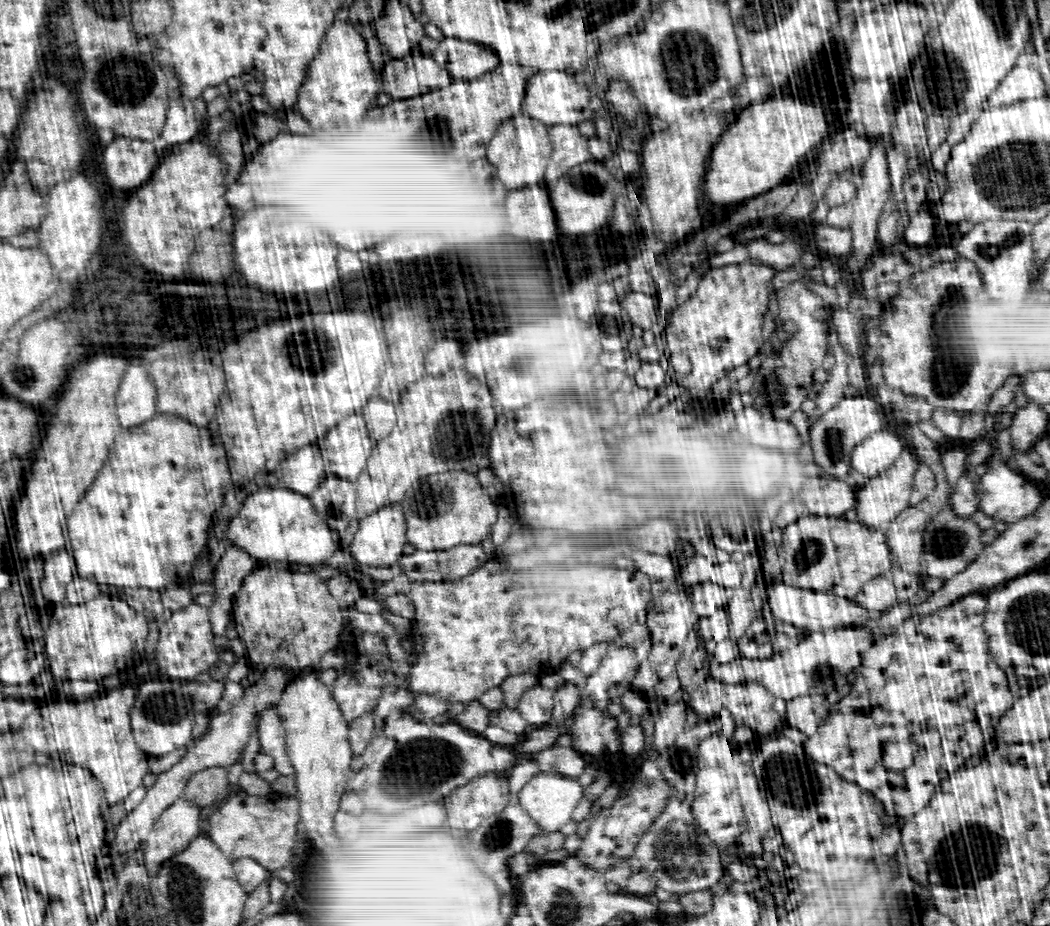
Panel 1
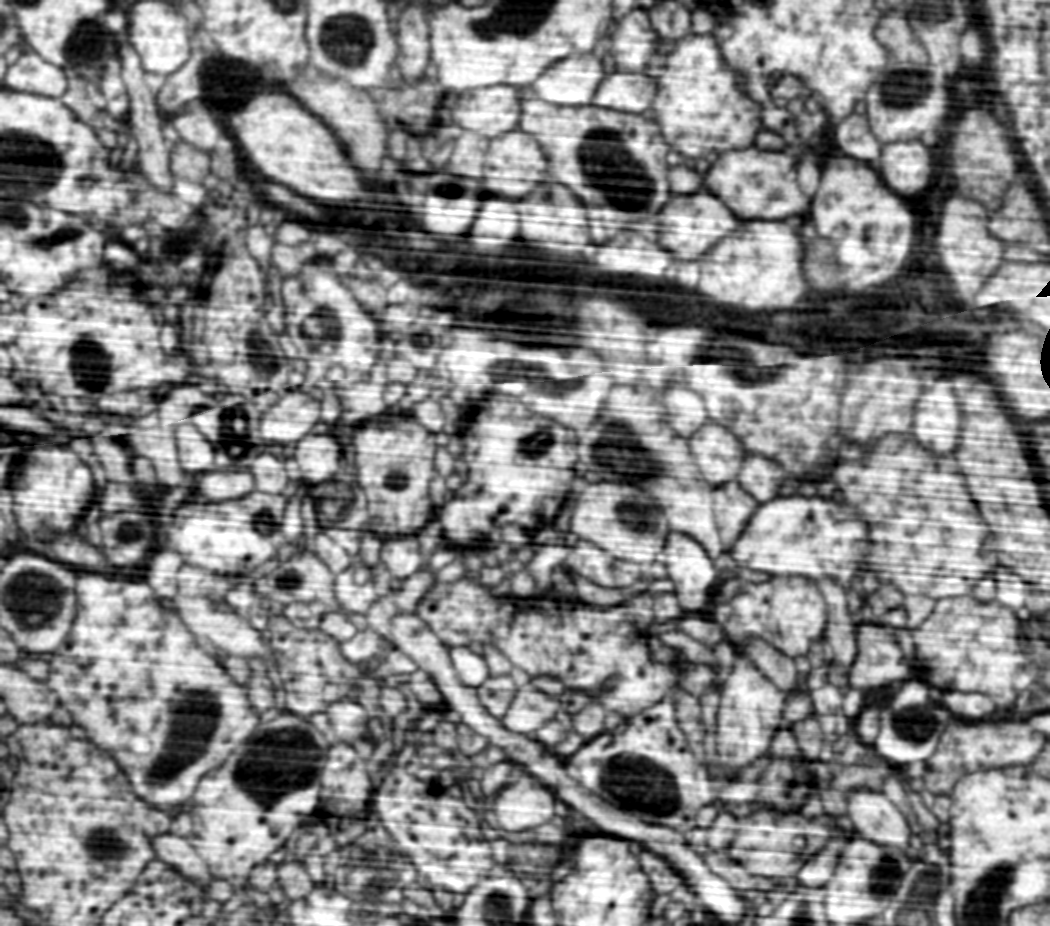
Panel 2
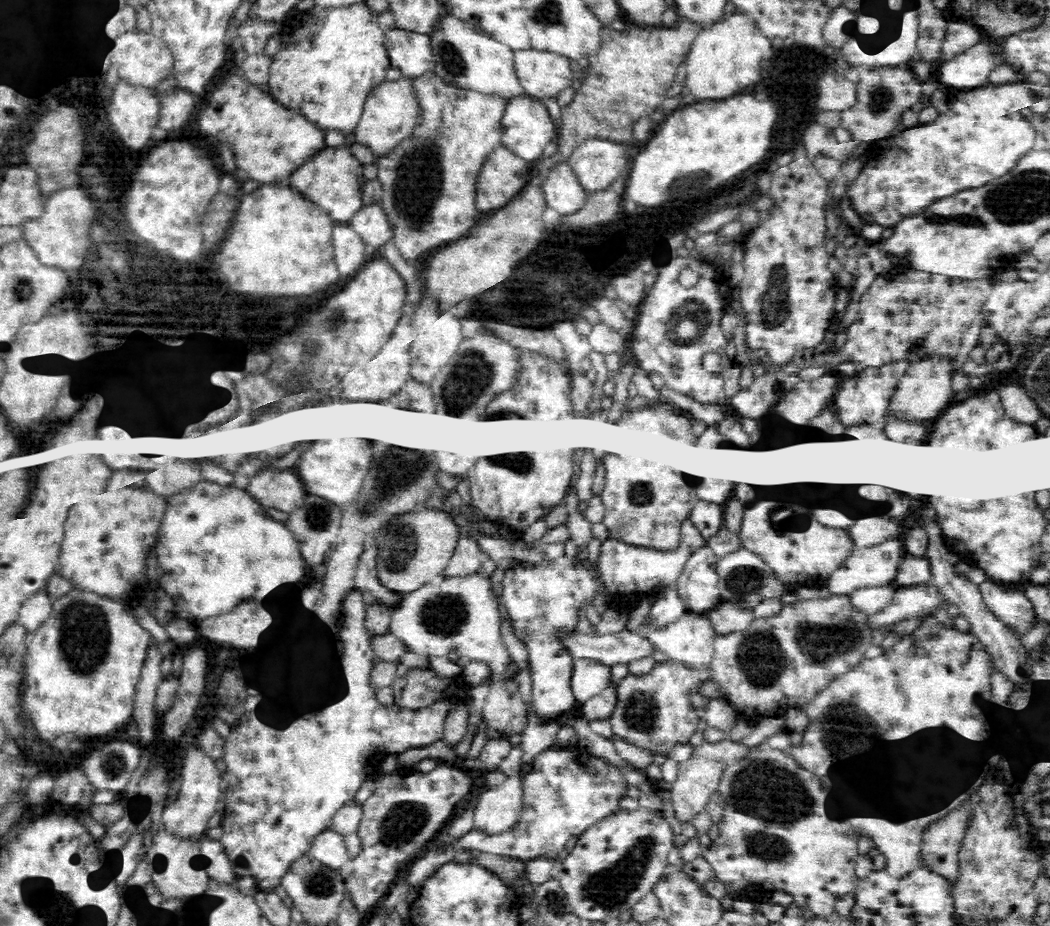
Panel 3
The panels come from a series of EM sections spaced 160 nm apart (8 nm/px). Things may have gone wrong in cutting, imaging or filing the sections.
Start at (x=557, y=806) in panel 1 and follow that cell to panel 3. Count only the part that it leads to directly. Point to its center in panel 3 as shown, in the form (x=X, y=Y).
(x=497, y=808)

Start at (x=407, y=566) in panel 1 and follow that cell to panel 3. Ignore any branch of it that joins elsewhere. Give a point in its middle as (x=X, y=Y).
(x=468, y=558)

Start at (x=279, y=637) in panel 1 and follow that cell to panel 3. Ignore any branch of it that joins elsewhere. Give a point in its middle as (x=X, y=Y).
(x=253, y=625)

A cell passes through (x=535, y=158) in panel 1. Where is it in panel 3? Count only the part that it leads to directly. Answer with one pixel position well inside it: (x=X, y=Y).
(x=527, y=125)

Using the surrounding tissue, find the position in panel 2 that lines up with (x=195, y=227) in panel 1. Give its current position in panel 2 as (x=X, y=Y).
(x=835, y=242)

